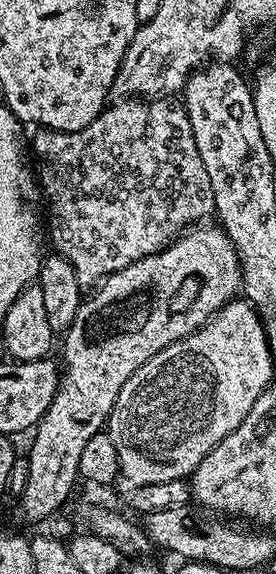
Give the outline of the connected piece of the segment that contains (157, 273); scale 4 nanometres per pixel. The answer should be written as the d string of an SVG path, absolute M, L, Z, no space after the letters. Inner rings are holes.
M197 224L187 232L180 235L175 242L171 242L165 250L159 250L157 254L146 256L137 262L131 262L126 268L122 268L118 272L114 272L103 282L99 283L91 291L92 294L81 301L78 308L78 316L74 316L74 324L70 324L70 328L64 331L62 341L64 341L64 362L62 358L62 377L60 386L56 389L54 400L50 404L50 408L46 408L46 412L40 421L34 427L34 433L31 435L32 447L26 453L26 469L28 471L28 479L26 480L26 488L18 496L20 502L20 510L24 513L24 518L28 522L40 522L43 518L48 518L51 514L56 514L65 509L69 505L70 499L73 497L72 485L78 482L80 478L80 461L82 460L82 448L86 448L90 436L101 433L105 429L108 416L112 413L114 404L118 400L118 392L122 392L122 388L126 384L126 380L130 380L130 376L134 376L134 372L138 372L138 368L142 368L142 364L146 364L146 360L150 360L158 352L162 352L162 348L166 348L170 344L174 344L178 340L182 340L186 336L193 334L195 330L202 329L219 310L222 309L227 302L233 301L241 293L242 290L242 271L240 268L240 256L230 236L219 224Z

